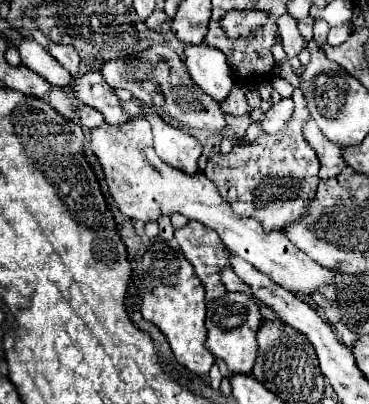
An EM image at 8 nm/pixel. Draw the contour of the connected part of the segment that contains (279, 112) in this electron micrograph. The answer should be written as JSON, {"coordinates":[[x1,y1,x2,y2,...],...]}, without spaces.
{"coordinates":[[284,98,282,102,274,104,268,112,266,112,266,118,260,122,264,132,266,134,274,134,274,132,280,132,280,128,284,128,284,124,288,124,288,120,292,118,292,112,294,112,294,102,292,98]]}

